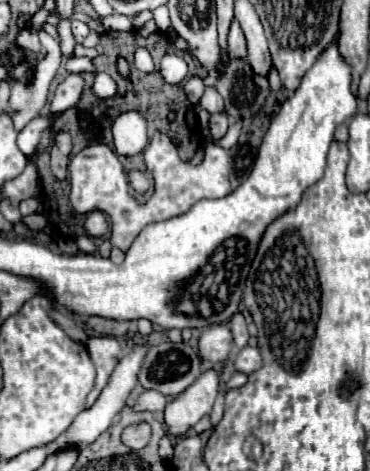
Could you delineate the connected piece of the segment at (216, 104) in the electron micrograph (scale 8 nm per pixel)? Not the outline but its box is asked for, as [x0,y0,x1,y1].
[198,88,224,112]

